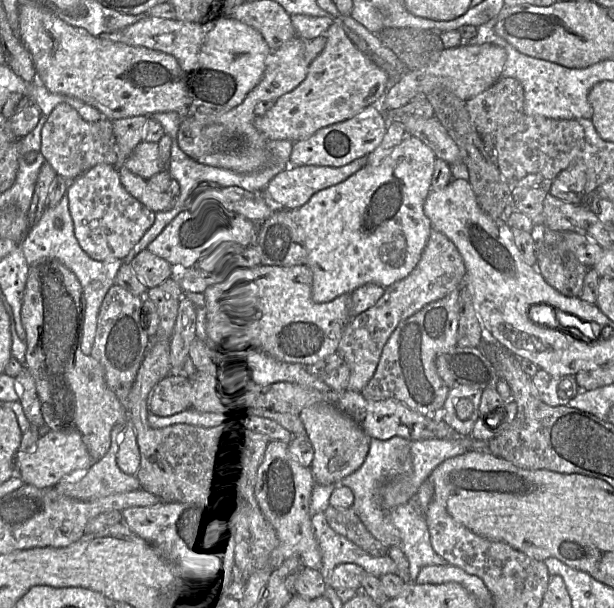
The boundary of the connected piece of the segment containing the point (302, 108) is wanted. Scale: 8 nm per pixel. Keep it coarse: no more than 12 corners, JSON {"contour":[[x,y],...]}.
{"contour":[[334,19],[305,79],[254,125],[302,141],[381,103],[388,74]]}

